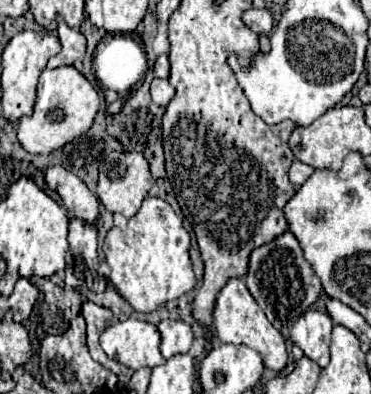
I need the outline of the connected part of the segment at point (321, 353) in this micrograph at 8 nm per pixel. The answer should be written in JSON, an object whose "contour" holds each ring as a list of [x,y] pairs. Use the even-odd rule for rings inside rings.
{"contour":[[[309,309],[291,327],[291,339],[317,365],[329,363],[329,341],[333,323],[325,311]]]}

